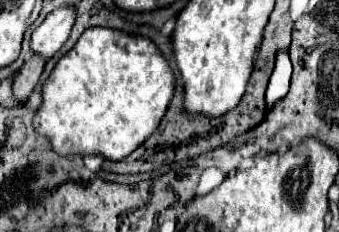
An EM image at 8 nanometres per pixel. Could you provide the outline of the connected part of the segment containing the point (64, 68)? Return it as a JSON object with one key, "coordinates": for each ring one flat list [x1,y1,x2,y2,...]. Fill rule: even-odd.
{"coordinates":[[91,28,83,32,83,38,55,64,53,72,45,80,41,92,43,102,33,118,33,128,39,136,47,138,51,150,63,156,103,156,107,160,123,160,135,148,139,148,159,126,165,110,173,98,173,72,147,38,135,38,111,28]]}

